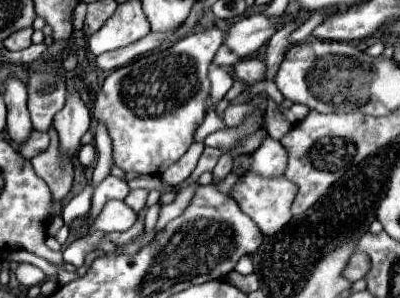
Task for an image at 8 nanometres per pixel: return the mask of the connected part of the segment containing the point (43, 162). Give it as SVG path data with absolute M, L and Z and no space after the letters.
M55 129L49 131L51 139L51 145L47 151L43 151L43 155L37 155L31 159L33 163L33 169L35 173L47 183L47 187L51 189L51 195L53 195L53 201L61 201L69 191L71 191L71 185L73 185L73 167L69 163L61 163L59 159L59 139L57 139L57 133Z

